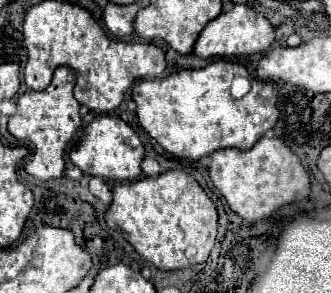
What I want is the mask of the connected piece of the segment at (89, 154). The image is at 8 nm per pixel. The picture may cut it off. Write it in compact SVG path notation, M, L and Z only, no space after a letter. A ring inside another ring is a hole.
M97 116L79 136L77 146L69 152L71 162L89 176L99 176L111 182L129 182L141 176L145 148L135 130L117 116Z

